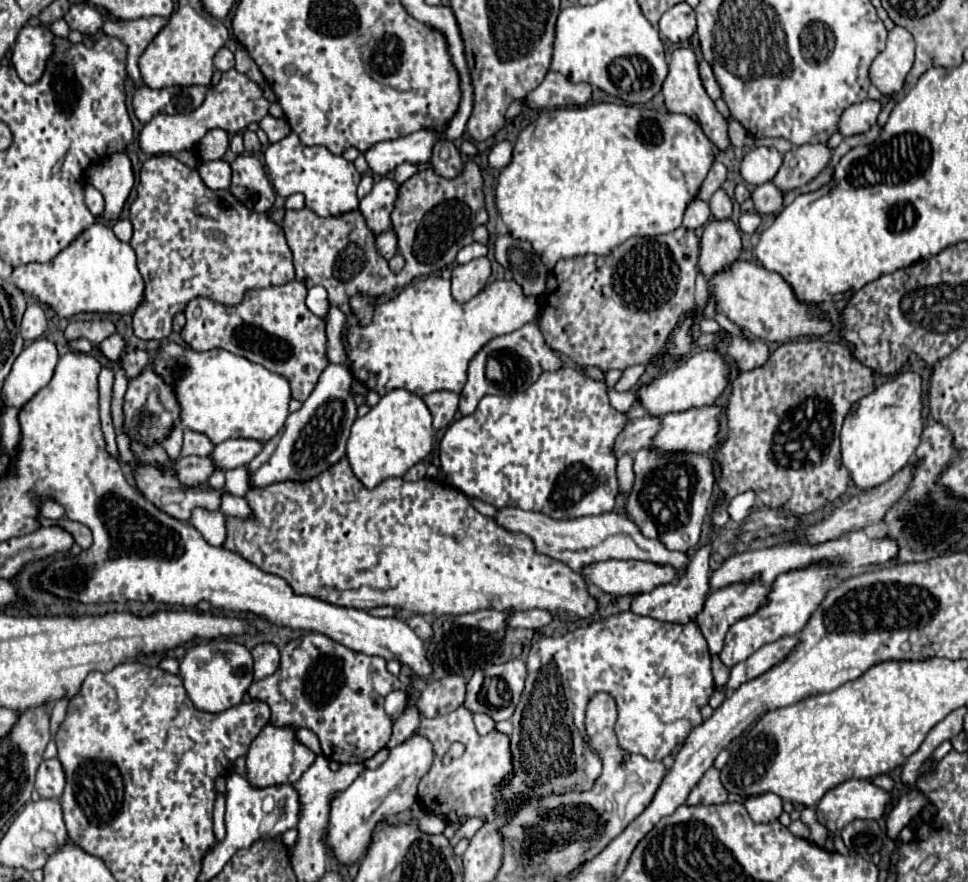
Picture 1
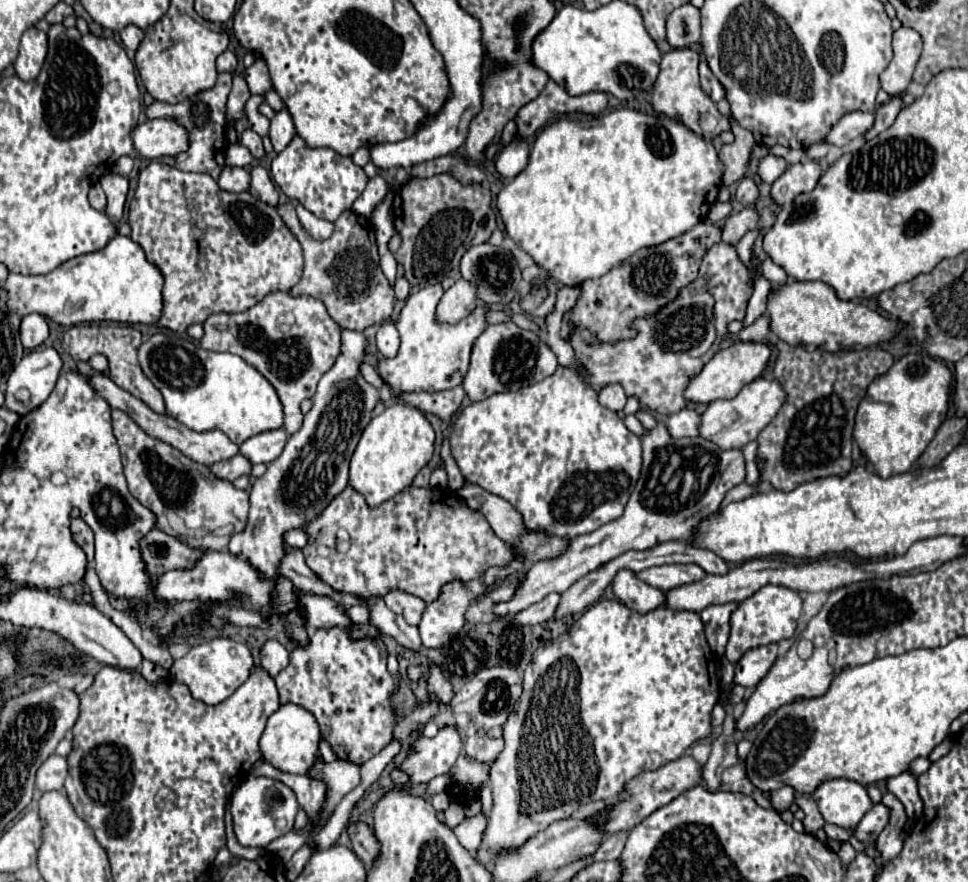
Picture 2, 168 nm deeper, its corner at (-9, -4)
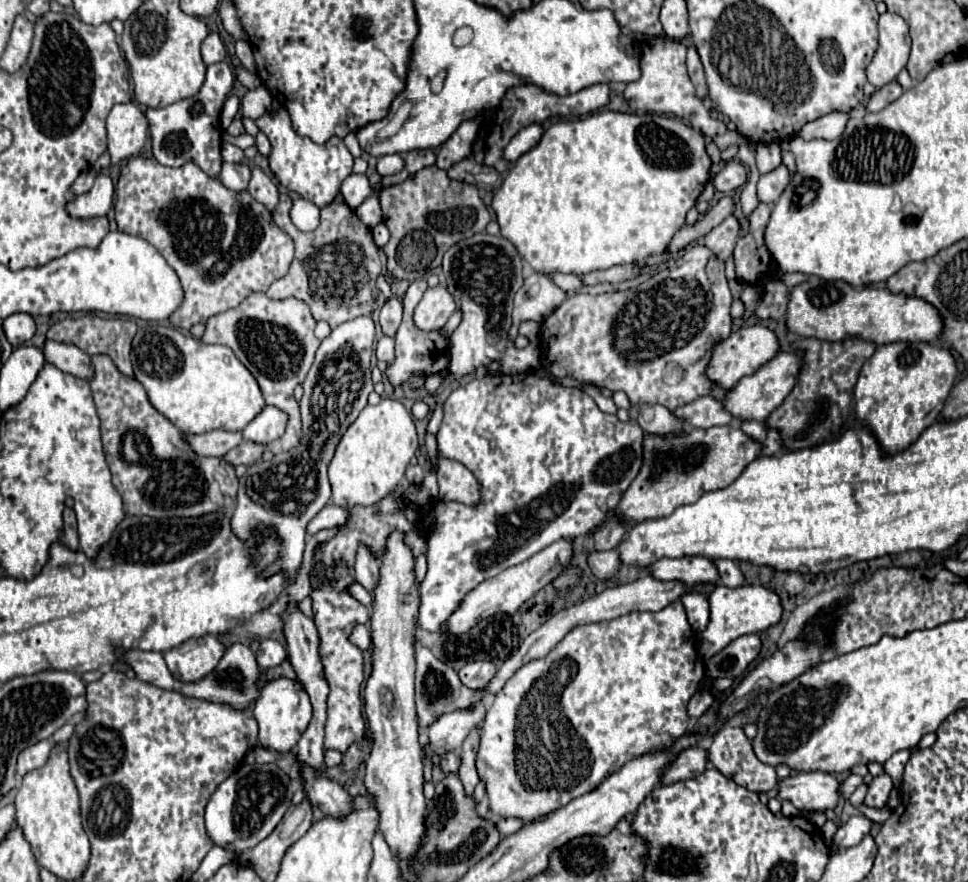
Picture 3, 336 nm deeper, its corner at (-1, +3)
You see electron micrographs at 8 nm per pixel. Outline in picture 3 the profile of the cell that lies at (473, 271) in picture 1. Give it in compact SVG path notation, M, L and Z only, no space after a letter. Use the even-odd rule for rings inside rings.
M445 287L427 289L419 305L415 307L413 323L421 331L441 329L453 311L455 311L455 301L451 299L451 293Z

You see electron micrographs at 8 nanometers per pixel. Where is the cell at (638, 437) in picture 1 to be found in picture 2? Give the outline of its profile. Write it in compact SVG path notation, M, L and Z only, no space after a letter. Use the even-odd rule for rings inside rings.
M679 410L671 416L667 416L667 430L671 438L683 438L683 436L697 436L699 426L699 414L693 410Z

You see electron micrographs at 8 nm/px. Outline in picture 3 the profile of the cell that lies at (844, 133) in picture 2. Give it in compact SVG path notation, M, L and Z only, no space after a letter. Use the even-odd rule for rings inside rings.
M831 113L831 115L823 115L815 121L809 121L801 127L799 137L805 141L811 139L835 139L843 133L843 127L847 125L849 115L847 113Z

